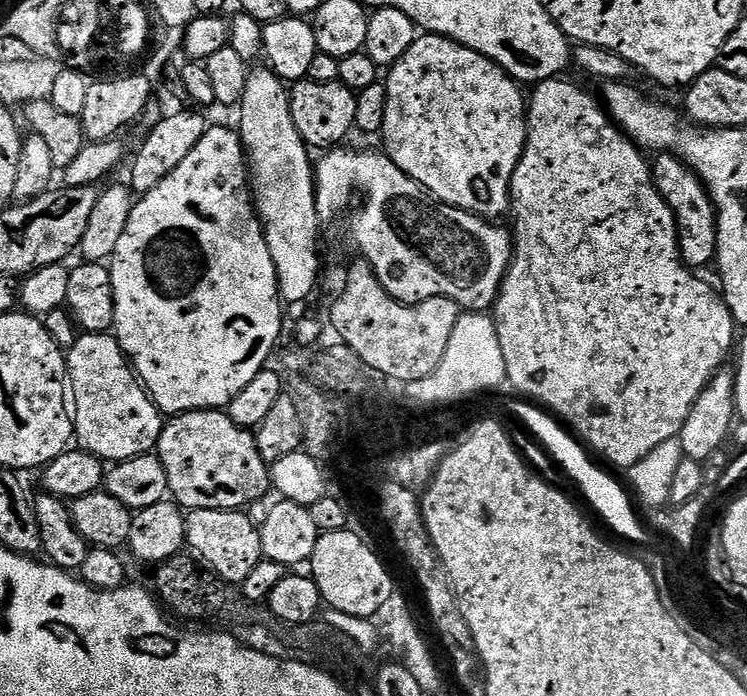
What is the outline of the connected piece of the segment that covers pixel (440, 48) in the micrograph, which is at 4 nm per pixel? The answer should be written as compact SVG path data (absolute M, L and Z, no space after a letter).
M424 34L416 39L402 54L397 64L392 65L387 73L386 79L387 96L385 98L384 125L382 137L384 136L383 151L402 169L412 180L416 180L423 186L425 193L431 194L441 204L449 204L455 208L461 208L472 212L476 216L485 218L500 218L503 212L507 213L510 208L510 189L512 186L512 175L518 166L520 156L524 153L524 138L526 135L526 96L520 93L521 85L513 80L504 69L499 68L492 60L488 60L480 52L465 44L457 44L455 40L449 40L447 36L435 34Z

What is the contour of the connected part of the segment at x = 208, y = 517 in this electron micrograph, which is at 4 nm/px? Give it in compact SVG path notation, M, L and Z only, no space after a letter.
M193 508L186 516L187 547L211 571L215 572L217 576L221 576L225 582L233 586L243 585L244 580L250 576L250 570L254 570L254 566L258 566L261 560L265 559L257 521L252 521L247 516L248 514L244 510L229 510L226 508Z

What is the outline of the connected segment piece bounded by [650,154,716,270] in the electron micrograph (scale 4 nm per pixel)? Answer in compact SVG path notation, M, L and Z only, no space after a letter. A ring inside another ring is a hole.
M660 154L651 161L652 181L676 216L680 258L692 270L701 270L716 259L716 207L700 177L671 154Z

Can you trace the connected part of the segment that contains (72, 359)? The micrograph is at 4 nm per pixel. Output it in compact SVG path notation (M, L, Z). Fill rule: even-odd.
M77 335L72 347L67 349L66 359L67 383L74 405L75 443L105 462L149 455L160 441L160 431L166 420L152 397L145 392L115 335Z

